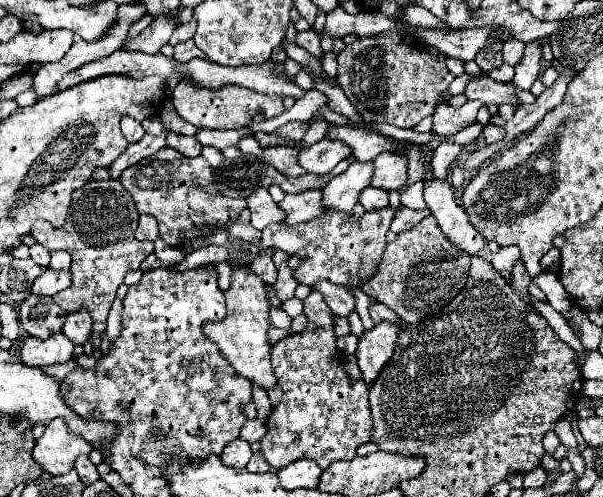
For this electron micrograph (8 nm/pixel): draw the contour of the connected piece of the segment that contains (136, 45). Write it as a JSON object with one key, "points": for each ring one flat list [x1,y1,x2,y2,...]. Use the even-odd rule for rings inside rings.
{"points":[[155,17,155,21,141,31,135,39,123,41,121,49,125,51,143,51,143,53,159,53,159,49,169,41,175,25,169,17]]}

